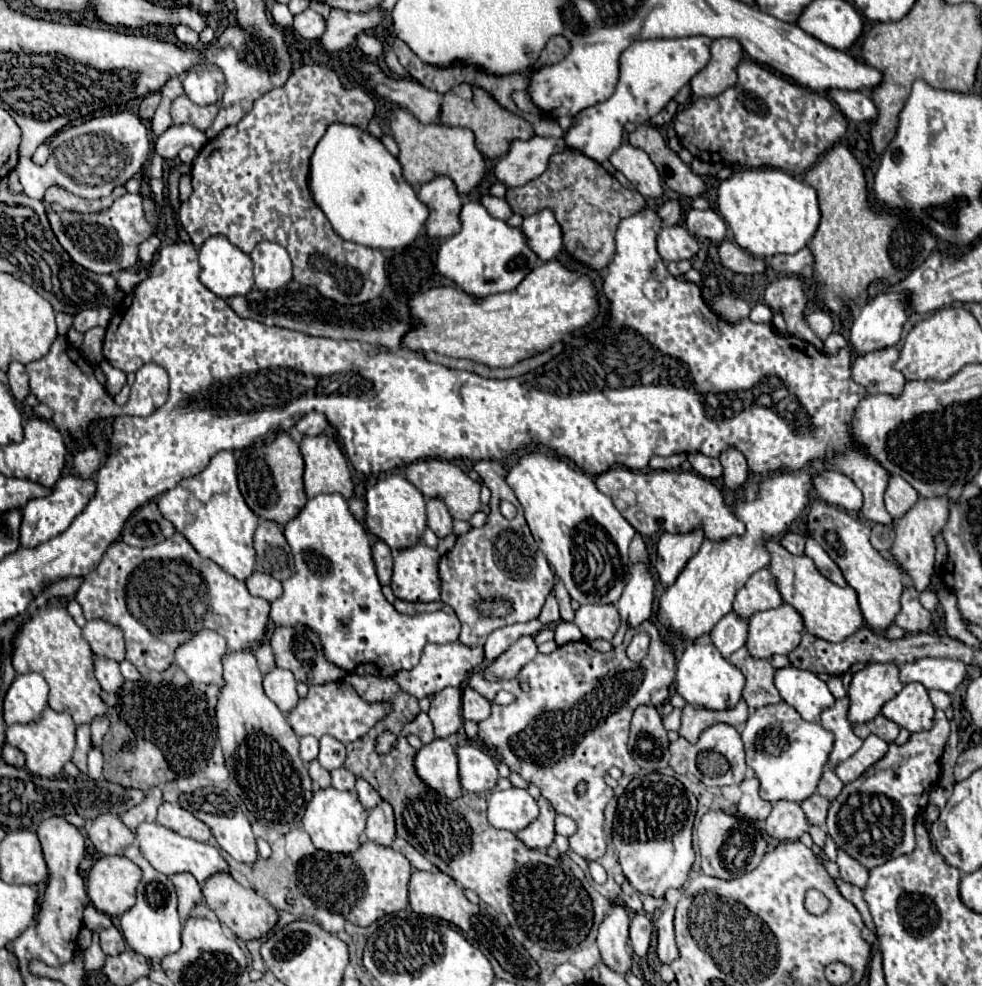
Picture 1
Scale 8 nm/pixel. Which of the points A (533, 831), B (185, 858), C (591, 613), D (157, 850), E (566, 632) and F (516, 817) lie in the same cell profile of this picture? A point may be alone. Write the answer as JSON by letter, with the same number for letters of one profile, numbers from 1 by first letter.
{"A":1,"B":2,"C":3,"D":2,"E":4,"F":5}

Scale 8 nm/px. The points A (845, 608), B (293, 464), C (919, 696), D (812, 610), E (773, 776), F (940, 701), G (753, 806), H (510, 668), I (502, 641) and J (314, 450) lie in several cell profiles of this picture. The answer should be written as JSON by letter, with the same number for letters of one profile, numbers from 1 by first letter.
{"A":1,"B":2,"C":3,"D":1,"E":4,"F":5,"G":6,"H":7,"I":8,"J":9}

